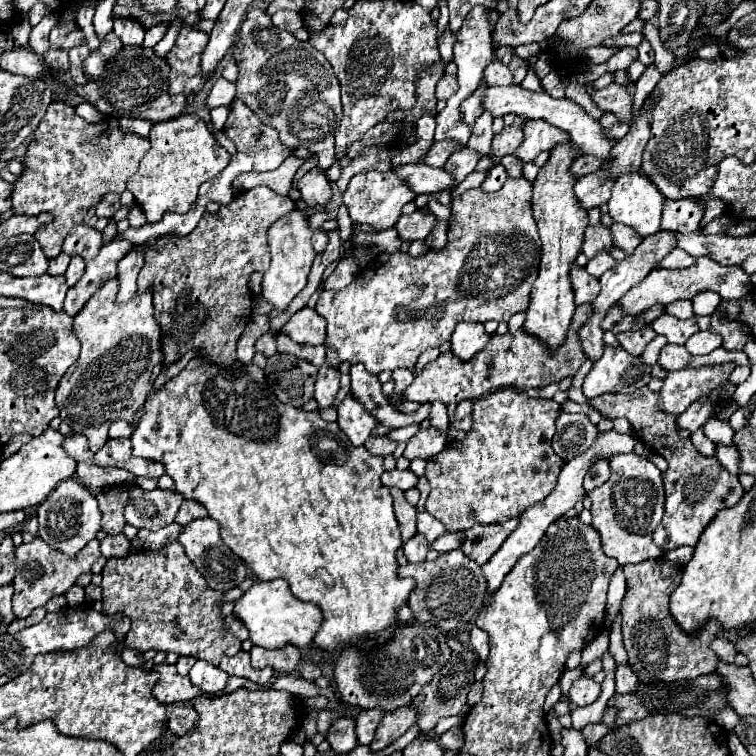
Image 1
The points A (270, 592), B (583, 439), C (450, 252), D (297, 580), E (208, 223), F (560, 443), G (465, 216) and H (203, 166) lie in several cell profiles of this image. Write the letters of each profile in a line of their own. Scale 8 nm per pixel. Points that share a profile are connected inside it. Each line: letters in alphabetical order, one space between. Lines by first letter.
A
B F
C G
D
E
H

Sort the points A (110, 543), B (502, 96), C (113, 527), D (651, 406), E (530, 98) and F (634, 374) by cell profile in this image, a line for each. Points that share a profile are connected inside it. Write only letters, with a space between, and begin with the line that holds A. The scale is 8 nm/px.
A
B E
C
D
F

